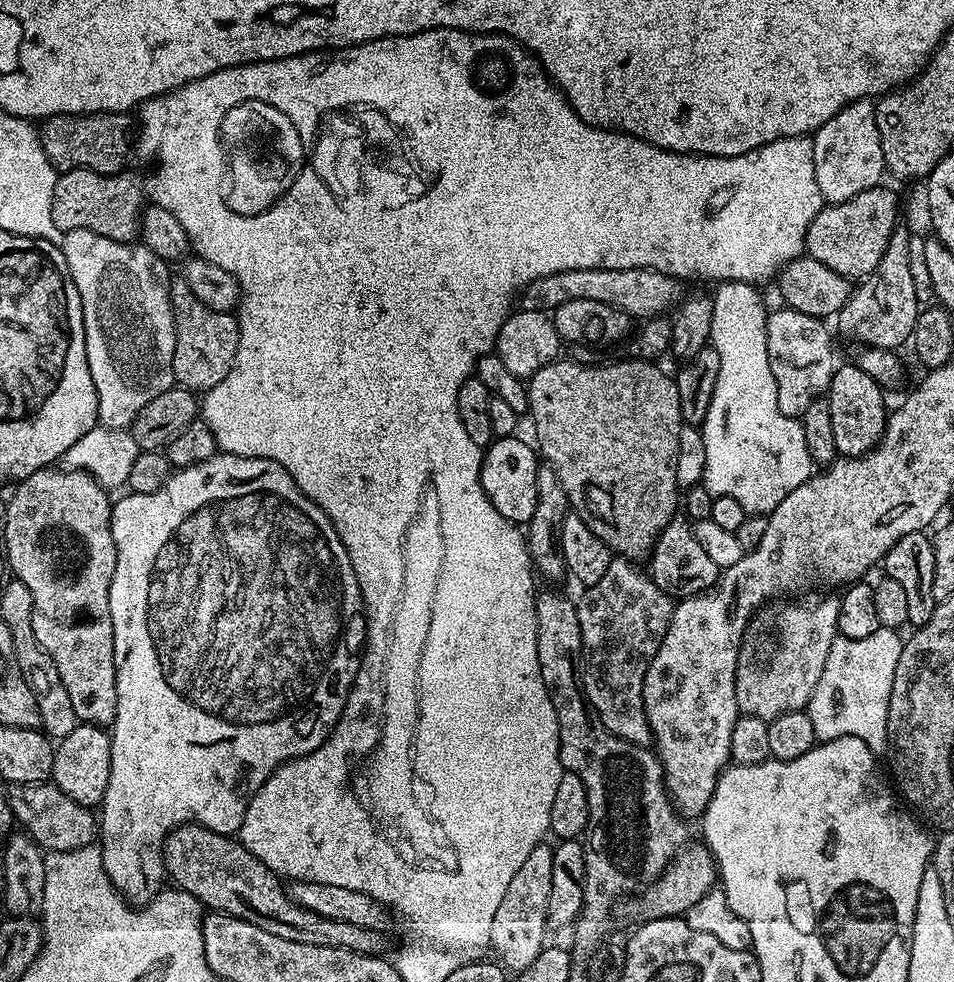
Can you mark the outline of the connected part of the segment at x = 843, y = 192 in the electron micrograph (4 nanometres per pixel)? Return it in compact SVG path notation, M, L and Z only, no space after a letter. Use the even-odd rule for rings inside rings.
M871 99L848 104L841 112L834 114L830 122L816 129L811 141L814 178L828 204L841 204L854 198L854 194L862 194L862 190L875 188L883 181L880 179L886 176L876 106Z

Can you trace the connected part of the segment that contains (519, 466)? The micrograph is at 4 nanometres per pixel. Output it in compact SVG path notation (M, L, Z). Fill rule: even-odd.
M519 435L502 436L493 439L483 449L484 461L480 467L480 485L490 498L494 510L502 514L514 525L527 525L534 514L534 506L538 506L538 452L531 443L519 440Z

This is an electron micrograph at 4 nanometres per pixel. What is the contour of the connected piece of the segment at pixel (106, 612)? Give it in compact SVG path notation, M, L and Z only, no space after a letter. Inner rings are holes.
M60 466L38 470L26 479L19 481L12 490L12 497L8 500L8 509L4 512L4 548L8 551L8 564L12 567L11 575L15 579L21 580L26 586L26 590L30 590L34 638L38 638L38 646L54 662L54 666L58 670L58 678L62 678L62 686L66 686L66 694L70 694L70 703L74 706L77 721L111 726L116 720L118 690L116 689L116 667L114 666L114 630L110 618L110 582L114 578L116 547L112 537L112 504L110 499L108 500L109 493L101 488L100 484L88 473L65 470Z

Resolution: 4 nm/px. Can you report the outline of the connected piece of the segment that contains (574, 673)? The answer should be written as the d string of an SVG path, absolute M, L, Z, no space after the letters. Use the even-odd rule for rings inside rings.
M541 591L536 598L536 633L538 634L538 666L542 670L542 678L546 690L552 699L552 705L556 711L558 718L558 726L560 727L560 761L565 772L573 772L578 774L578 778L582 778L582 782L588 791L588 801L590 802L590 818L588 819L588 831L583 837L584 845L584 906L580 910L580 915L576 917L576 923L571 929L572 944L570 943L570 951L577 961L587 961L588 957L593 956L598 949L609 939L608 931L612 928L612 907L623 898L627 892L636 894L645 886L652 884L663 874L668 868L668 864L675 858L677 852L685 847L686 841L689 839L688 832L684 829L685 821L682 819L676 807L672 805L672 798L668 794L668 788L664 784L664 771L660 765L660 760L656 756L655 751L649 750L647 747L639 744L631 744L622 738L618 738L614 734L610 734L603 726L600 719L592 711L591 707L586 703L582 688L582 676L578 671L578 665L582 660L580 650L580 627L578 626L578 614L576 613L576 605L570 599L559 596L556 592Z

